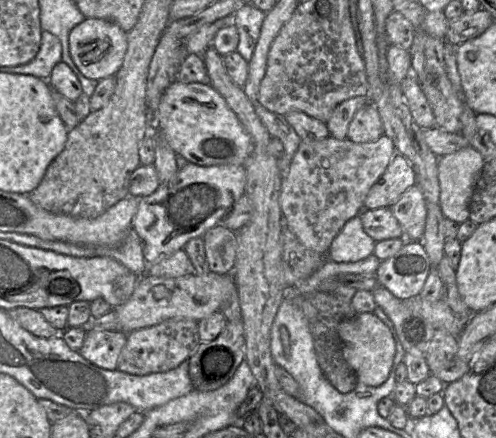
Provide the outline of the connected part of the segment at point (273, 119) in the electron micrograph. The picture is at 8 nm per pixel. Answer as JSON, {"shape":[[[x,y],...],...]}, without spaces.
{"shape":[[[253,102],[256,114],[273,138],[278,138],[284,146],[285,152],[278,158],[278,168],[283,175],[289,170],[292,158],[299,147],[301,138],[294,128],[286,121],[284,115],[269,111],[259,102]]]}

